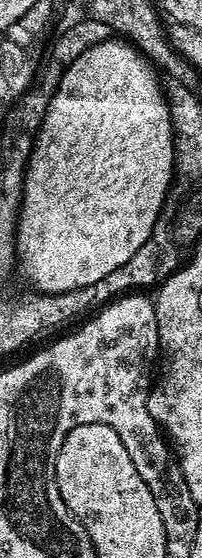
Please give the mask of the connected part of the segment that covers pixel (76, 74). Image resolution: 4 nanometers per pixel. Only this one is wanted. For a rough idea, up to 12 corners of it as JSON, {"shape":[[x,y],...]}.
{"shape":[[121,39],[64,71],[17,260],[39,294],[151,244],[175,182],[159,70]]}

